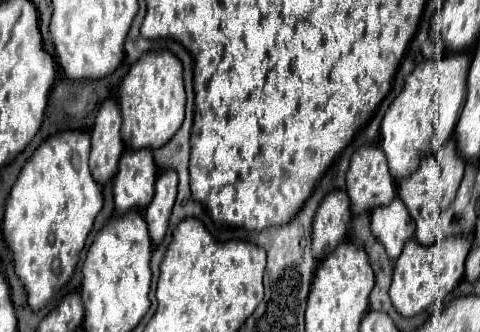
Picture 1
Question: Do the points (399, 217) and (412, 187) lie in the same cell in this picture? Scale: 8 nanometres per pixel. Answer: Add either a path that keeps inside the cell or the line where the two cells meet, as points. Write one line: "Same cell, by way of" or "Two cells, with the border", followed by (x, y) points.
Two cells, with the border (398, 195), (403, 199), (403, 202), (406, 204), (407, 210), (410, 212), (410, 215), (415, 219), (416, 232), (414, 239)

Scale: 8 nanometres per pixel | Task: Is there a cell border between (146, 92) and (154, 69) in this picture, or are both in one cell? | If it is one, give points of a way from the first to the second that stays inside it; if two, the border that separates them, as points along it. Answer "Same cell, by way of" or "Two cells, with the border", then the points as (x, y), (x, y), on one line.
Same cell, by way of (148, 79)

